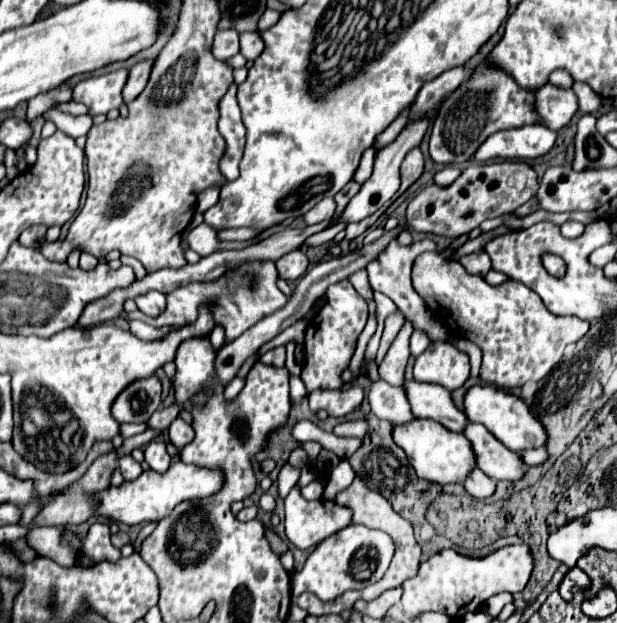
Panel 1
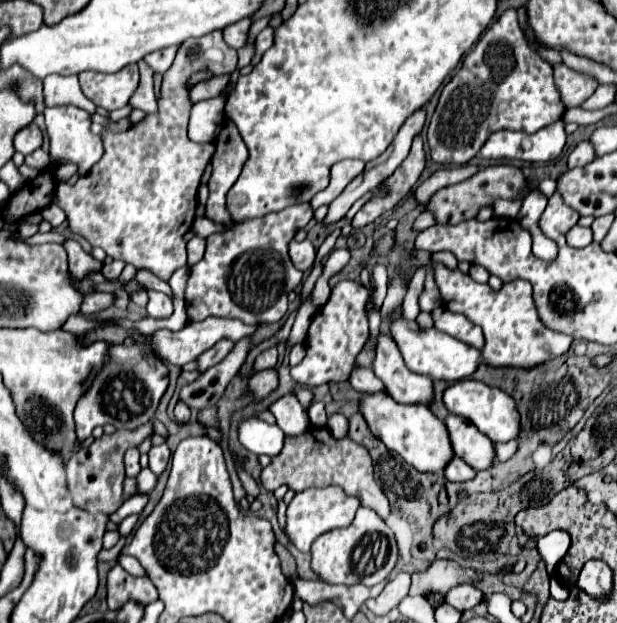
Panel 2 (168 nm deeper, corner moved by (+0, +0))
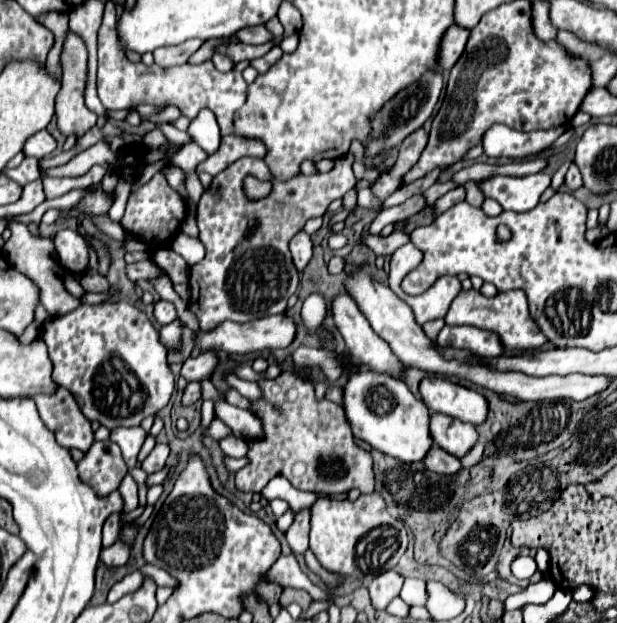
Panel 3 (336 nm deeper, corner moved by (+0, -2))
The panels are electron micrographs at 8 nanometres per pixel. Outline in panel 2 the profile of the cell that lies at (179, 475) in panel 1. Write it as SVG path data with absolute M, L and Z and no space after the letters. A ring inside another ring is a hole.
M144 468L144 470L138 474L136 482L138 482L138 494L150 494L150 492L156 488L158 478L156 478L156 474L152 474L150 468Z

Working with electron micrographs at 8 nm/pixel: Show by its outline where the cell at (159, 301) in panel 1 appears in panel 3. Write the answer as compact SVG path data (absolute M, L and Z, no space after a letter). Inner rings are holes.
M160 300L160 302L156 304L156 308L154 308L154 316L156 316L156 320L158 320L162 326L164 326L164 324L170 324L170 322L176 320L176 308L174 308L174 304L168 302L168 300Z

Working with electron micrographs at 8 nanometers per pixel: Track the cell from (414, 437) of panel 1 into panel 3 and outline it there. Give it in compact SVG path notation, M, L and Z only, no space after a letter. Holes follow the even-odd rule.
M358 370L348 376L344 386L344 414L356 438L368 442L374 450L388 454L402 462L420 462L424 452L432 446L432 436L428 436L430 412L422 400L418 400L408 386L386 374Z

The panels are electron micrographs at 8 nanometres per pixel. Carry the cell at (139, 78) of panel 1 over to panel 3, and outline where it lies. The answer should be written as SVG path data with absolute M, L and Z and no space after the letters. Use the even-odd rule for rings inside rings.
M188 40L184 44L178 46L164 46L164 48L156 48L154 50L154 62L158 66L178 66L178 64L186 64L188 58L202 46L202 40Z

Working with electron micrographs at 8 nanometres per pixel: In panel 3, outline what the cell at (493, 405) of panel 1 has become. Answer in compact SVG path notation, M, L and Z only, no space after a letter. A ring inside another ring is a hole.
M426 376L422 378L420 398L430 412L440 412L464 422L480 424L486 416L486 400L482 394L464 388L444 376Z

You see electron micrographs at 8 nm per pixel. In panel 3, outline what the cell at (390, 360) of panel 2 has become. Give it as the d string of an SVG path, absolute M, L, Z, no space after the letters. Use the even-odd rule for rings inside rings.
M346 294L334 296L332 298L332 304L330 304L330 310L332 310L334 324L336 324L338 332L342 334L342 338L346 342L346 350L354 358L358 358L360 362L364 362L374 372L384 372L384 374L390 374L390 376L396 376L396 378L400 376L400 372L404 370L404 366L400 364L400 360L396 360L394 352L388 348L388 342L384 342L380 336L376 336L376 332L364 320L362 312L356 308L356 304L352 304L352 298L350 296L346 296Z

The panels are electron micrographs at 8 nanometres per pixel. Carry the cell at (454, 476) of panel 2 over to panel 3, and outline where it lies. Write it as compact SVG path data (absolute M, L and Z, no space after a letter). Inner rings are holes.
M432 446L430 450L428 450L428 454L424 456L424 464L430 468L430 470L434 470L436 474L456 474L460 468L462 468L462 464L460 464L460 460L456 458L456 456L452 456L452 454L448 454L448 452L444 452L440 446Z

